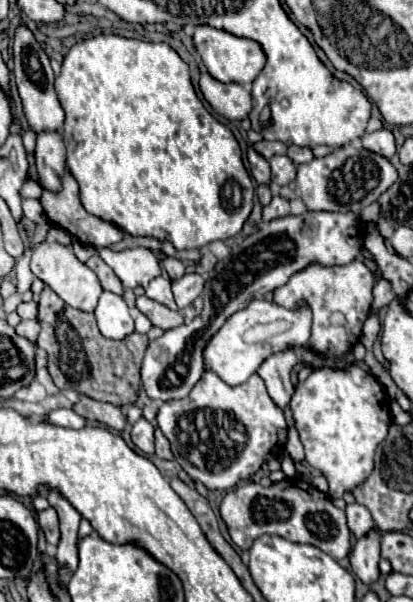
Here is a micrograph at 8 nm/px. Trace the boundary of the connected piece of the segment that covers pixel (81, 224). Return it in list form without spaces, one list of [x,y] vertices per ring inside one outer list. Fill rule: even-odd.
[[[67,172],[63,176],[63,190],[61,192],[49,192],[49,190],[43,190],[43,198],[41,198],[41,204],[45,208],[45,214],[49,218],[49,222],[53,224],[59,224],[63,226],[65,230],[69,230],[77,240],[81,240],[83,244],[91,244],[91,246],[113,246],[117,242],[123,240],[123,230],[111,222],[105,222],[93,214],[89,214],[83,204],[81,204],[81,198],[79,198],[79,184],[77,180]]]

